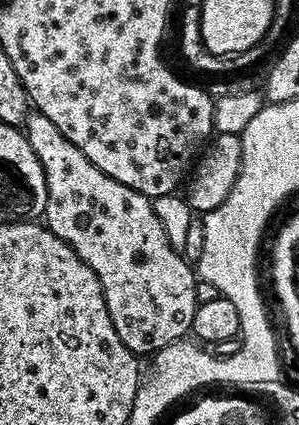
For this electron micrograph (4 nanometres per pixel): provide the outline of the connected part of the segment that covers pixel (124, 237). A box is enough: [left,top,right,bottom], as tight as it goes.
[24,110,199,354]

